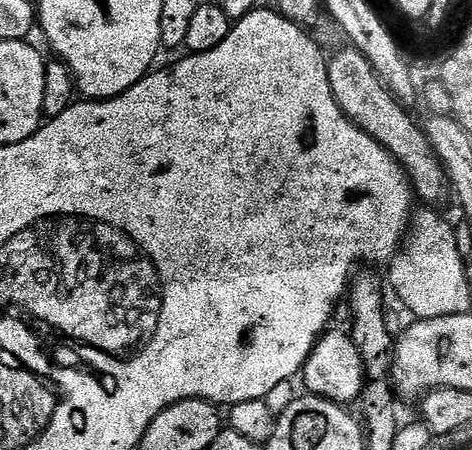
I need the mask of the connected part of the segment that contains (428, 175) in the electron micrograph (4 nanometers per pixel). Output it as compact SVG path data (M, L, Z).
M346 46L329 61L332 94L344 110L344 114L363 128L369 136L376 137L385 148L402 163L402 168L412 181L412 187L419 201L434 204L448 192L448 177L442 163L435 156L421 123L409 116L407 105L397 100L382 83L378 71L364 58L364 54L353 46Z

